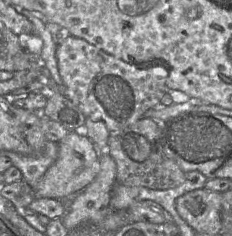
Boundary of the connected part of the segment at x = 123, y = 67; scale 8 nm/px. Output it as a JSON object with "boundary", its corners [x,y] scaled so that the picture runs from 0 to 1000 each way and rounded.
{"boundary":[[[280,148],[250,165],[241,246],[254,314],[267,339],[259,390],[315,432],[341,466],[405,513],[444,513],[474,564],[517,555],[569,530],[621,479],[694,441],[707,390],[724,394],[716,343],[724,292],[703,275],[595,280],[547,267],[478,229],[409,199],[353,161]]]}

